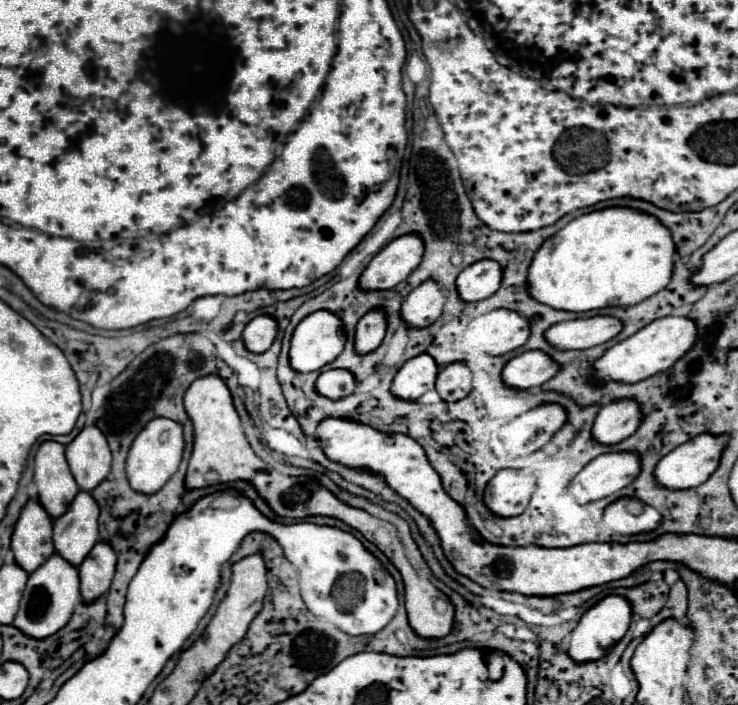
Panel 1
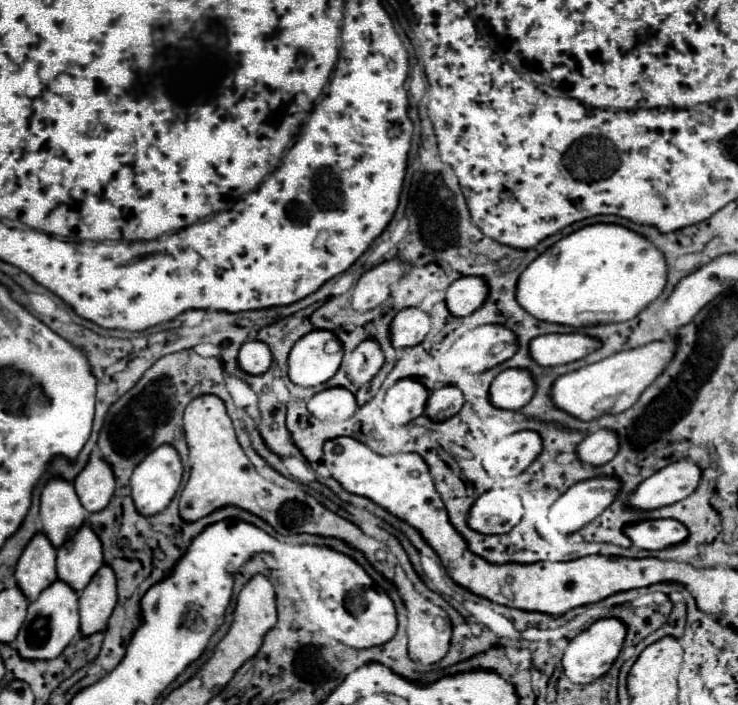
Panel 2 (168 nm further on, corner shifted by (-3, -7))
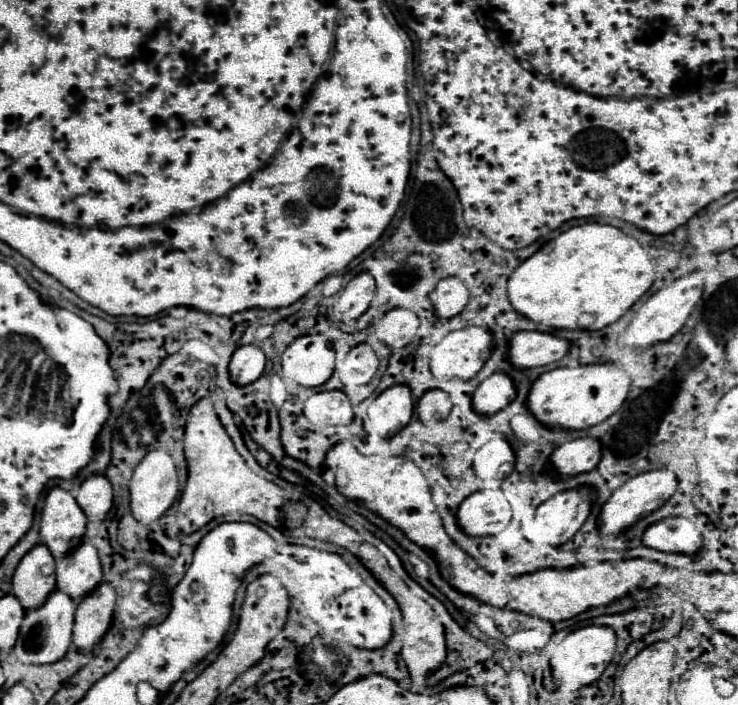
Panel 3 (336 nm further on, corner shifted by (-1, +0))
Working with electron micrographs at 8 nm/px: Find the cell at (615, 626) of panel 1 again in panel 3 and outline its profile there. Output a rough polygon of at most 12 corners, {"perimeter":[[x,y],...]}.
{"perimeter":[[605,625],[571,631],[551,655],[555,679],[573,687],[601,677],[615,653]]}

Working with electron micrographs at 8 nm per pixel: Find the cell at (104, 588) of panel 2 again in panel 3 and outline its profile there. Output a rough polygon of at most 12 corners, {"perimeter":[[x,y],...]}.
{"perimeter":[[99,583],[77,603],[73,643],[87,651],[107,633],[117,591]]}

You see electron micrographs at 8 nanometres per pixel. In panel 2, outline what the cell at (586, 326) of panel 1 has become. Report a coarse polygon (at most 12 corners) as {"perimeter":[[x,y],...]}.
{"perimeter":[[579,332],[531,340],[541,366],[559,366],[601,348],[599,338]]}

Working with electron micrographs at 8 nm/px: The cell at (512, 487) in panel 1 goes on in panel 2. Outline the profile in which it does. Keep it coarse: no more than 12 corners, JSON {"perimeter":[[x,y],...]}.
{"perimeter":[[495,488],[477,498],[469,526],[505,534],[523,518],[515,490]]}

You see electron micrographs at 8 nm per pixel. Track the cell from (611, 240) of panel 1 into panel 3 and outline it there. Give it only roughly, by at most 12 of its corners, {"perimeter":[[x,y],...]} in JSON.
{"perimeter":[[607,223],[569,227],[511,275],[511,305],[603,329],[653,285],[651,257]]}

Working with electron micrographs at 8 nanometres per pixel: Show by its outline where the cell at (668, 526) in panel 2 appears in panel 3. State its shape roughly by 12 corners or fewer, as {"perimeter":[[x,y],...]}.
{"perimeter":[[665,517],[645,529],[643,545],[695,553],[701,531],[689,519]]}

